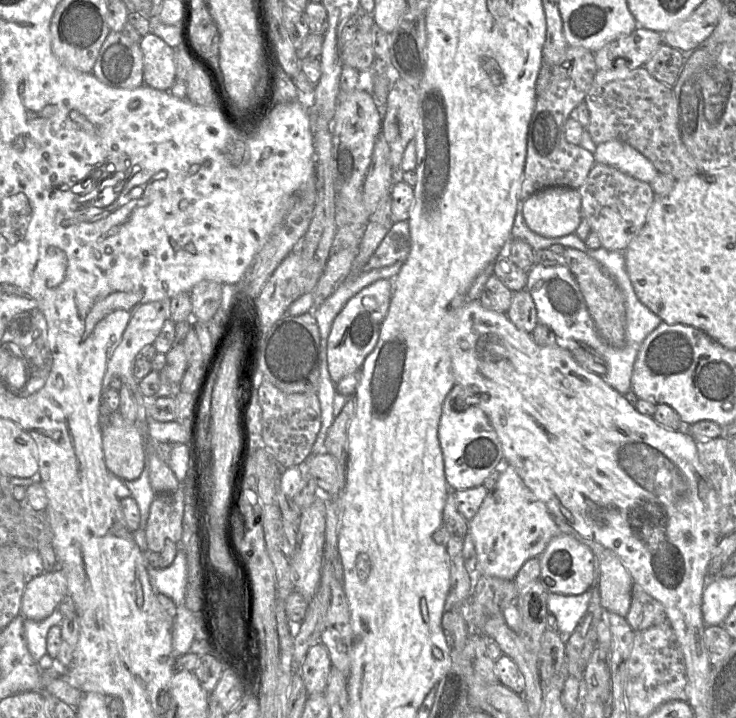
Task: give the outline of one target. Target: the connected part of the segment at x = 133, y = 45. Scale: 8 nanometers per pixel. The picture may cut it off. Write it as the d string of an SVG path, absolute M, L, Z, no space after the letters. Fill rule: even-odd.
M110 30L92 75L99 82L116 89L136 89L144 85L143 54L139 43L122 32Z

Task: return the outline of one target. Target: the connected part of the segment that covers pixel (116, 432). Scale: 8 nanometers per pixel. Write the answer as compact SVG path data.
M118 411L111 413L110 420L102 428L102 449L108 471L128 481L137 480L141 476L145 462L143 436L135 424L128 423Z

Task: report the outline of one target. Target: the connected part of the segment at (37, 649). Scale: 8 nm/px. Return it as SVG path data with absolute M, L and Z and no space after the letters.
M56 608L51 615L43 620L24 620L25 641L31 656L37 663L47 654L46 637L49 629L52 626L61 625L63 617L65 616Z

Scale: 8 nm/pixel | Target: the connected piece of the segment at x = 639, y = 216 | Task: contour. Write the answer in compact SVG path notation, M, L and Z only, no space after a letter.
M598 163L593 166L578 191L582 200L582 217L587 219L591 231L599 235L602 247L609 251L624 251L627 245L642 231L655 199L655 193L649 183L629 176L613 166Z

